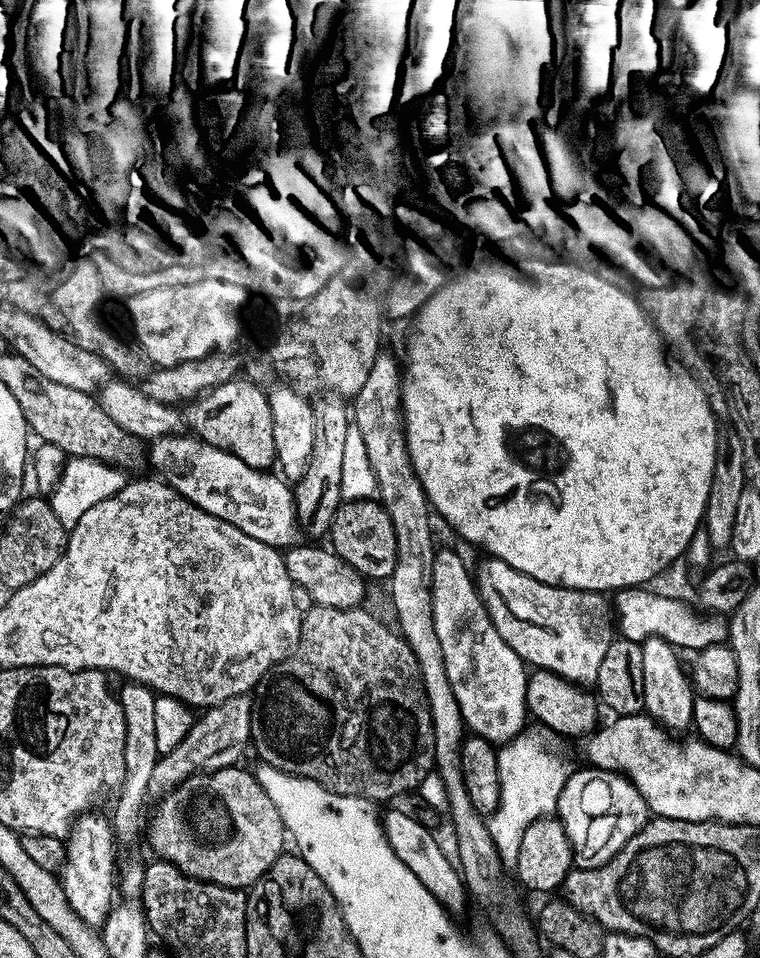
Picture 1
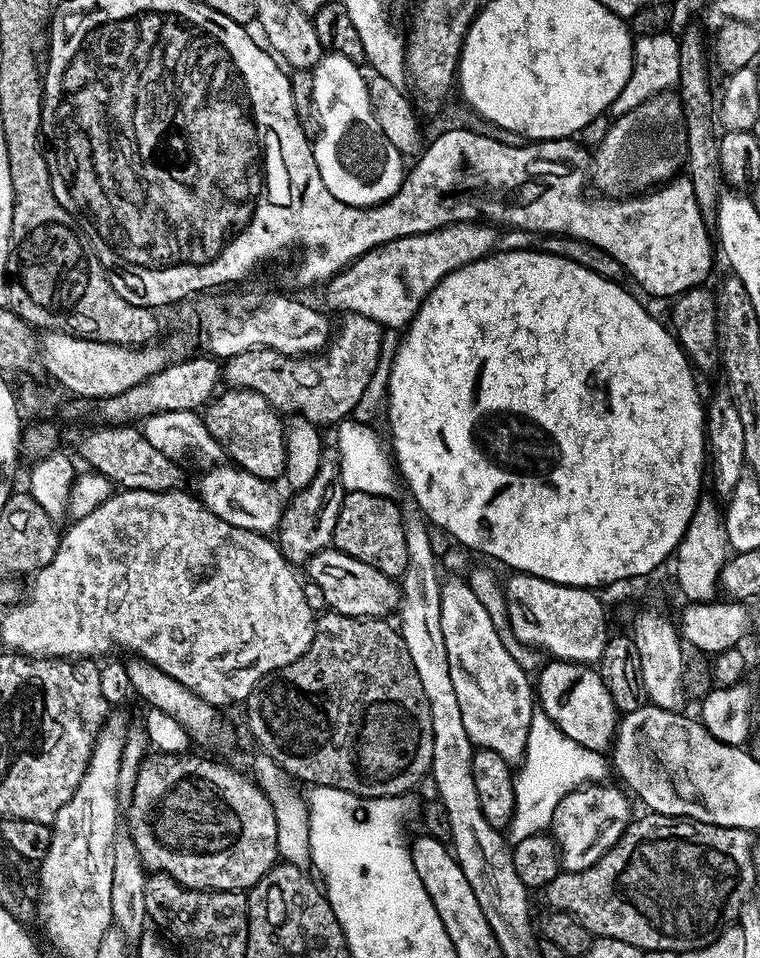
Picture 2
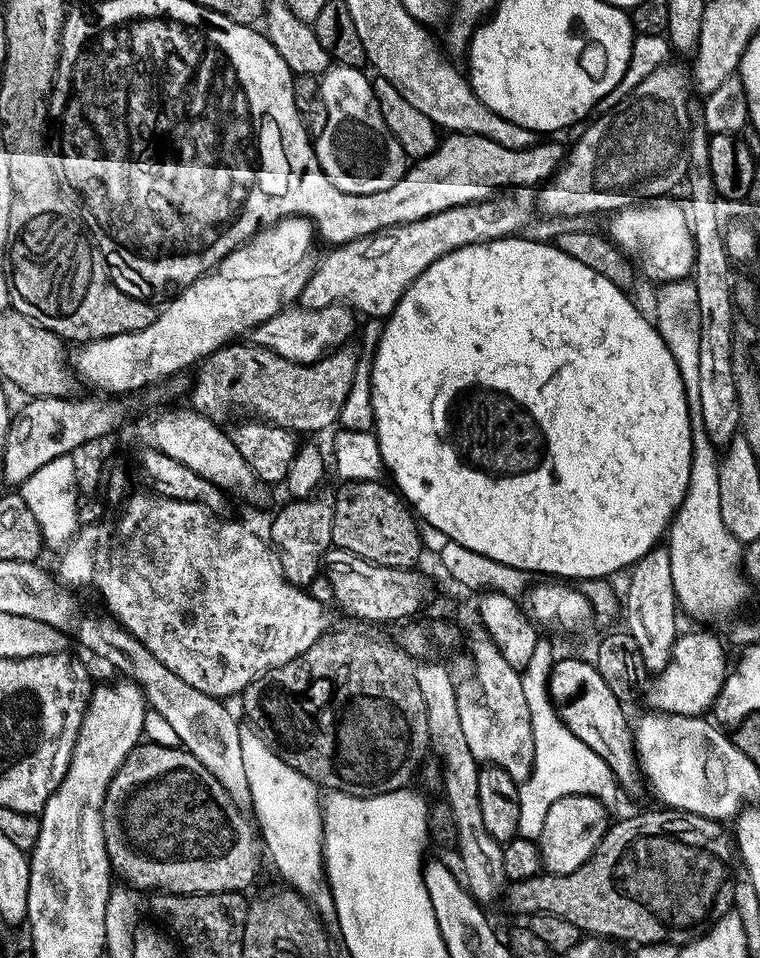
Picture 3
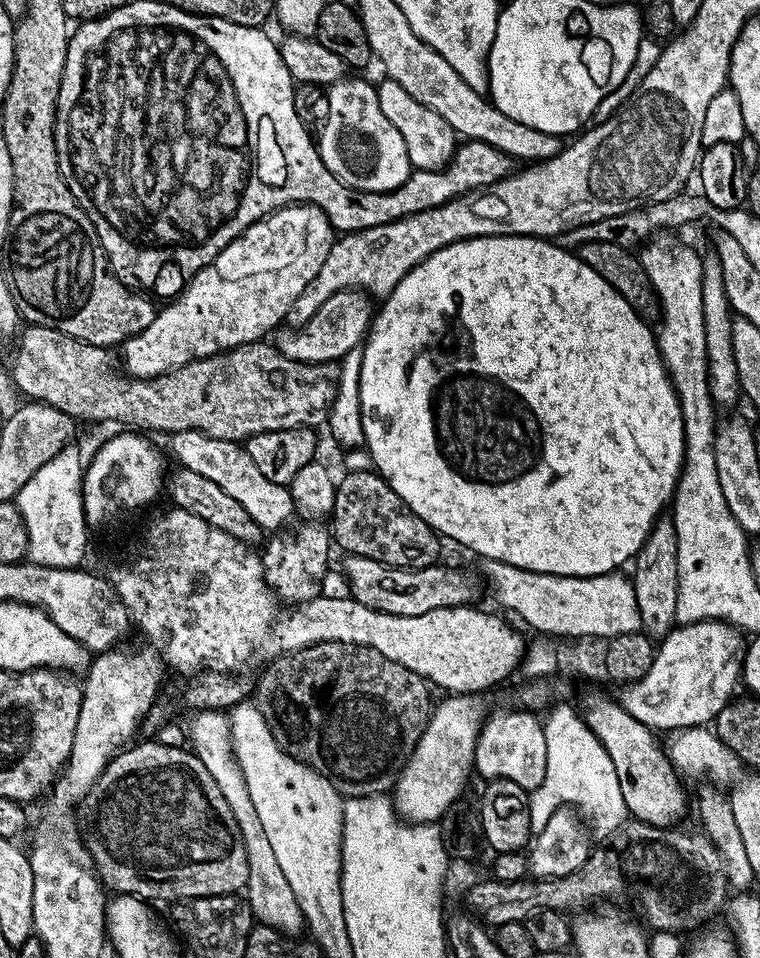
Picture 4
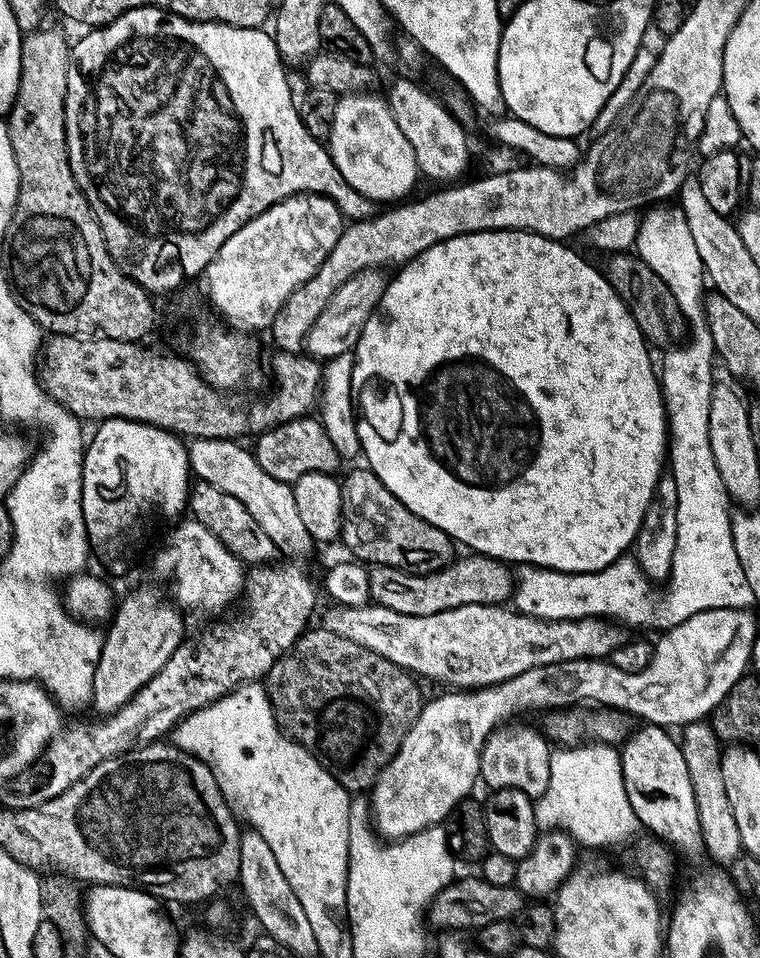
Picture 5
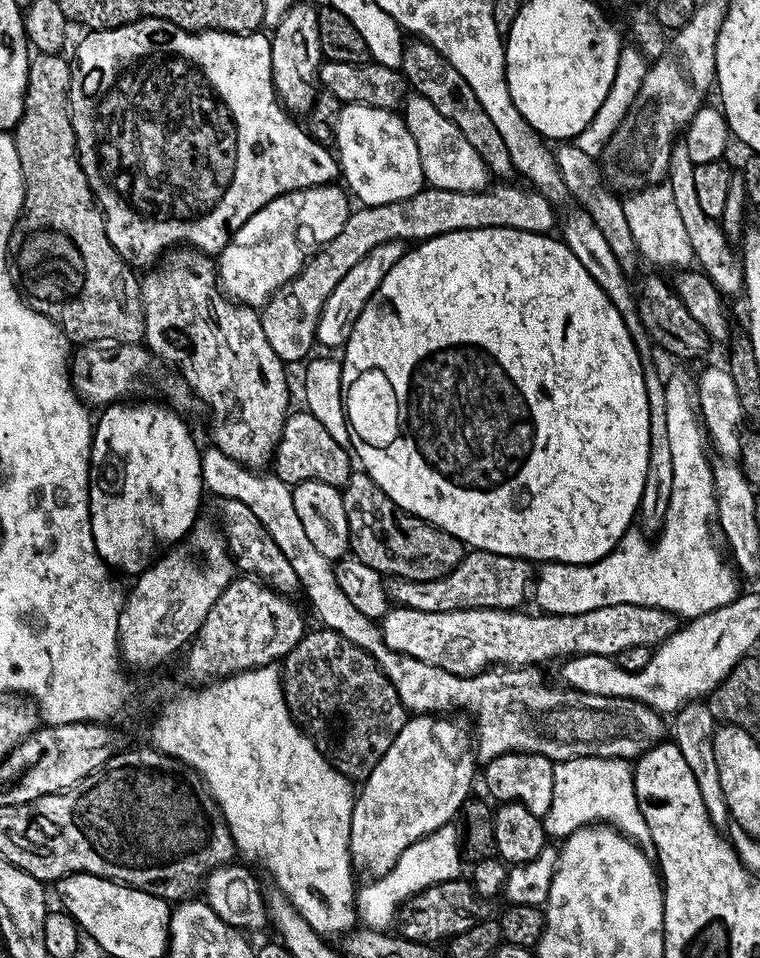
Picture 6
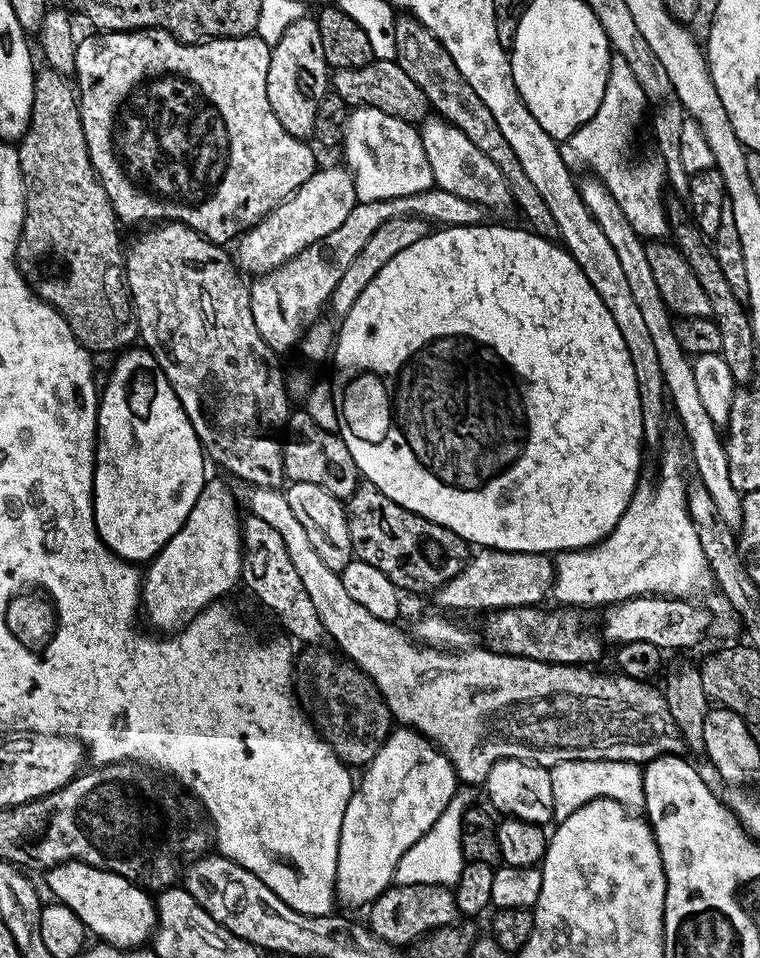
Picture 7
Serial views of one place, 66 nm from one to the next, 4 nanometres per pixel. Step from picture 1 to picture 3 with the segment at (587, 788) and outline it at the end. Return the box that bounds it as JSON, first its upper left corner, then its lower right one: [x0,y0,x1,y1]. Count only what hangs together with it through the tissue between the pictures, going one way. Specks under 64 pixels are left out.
[538,795,608,874]

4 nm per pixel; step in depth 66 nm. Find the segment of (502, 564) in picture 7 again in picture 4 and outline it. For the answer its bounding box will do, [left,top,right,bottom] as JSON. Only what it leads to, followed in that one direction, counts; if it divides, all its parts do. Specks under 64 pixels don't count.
[342,554,477,616]

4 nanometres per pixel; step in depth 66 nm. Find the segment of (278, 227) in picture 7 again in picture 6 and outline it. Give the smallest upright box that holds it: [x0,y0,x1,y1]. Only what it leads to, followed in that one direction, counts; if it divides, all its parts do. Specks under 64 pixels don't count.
[218,183,350,309]

